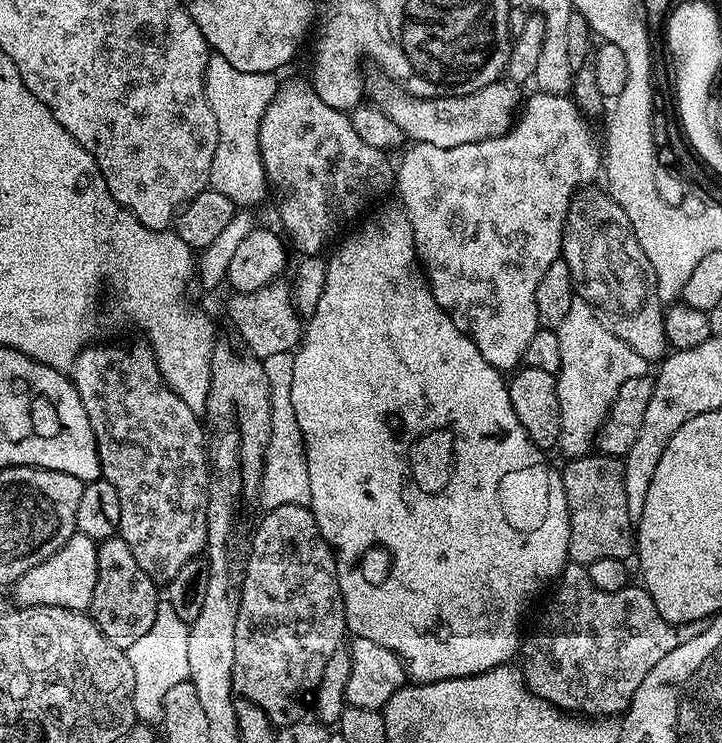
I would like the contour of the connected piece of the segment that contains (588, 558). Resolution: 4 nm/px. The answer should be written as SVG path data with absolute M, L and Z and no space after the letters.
M589 454L568 460L562 468L564 493L568 503L570 538L568 558L573 564L587 565L598 558L627 561L634 552L634 522L626 506L624 461L615 456Z

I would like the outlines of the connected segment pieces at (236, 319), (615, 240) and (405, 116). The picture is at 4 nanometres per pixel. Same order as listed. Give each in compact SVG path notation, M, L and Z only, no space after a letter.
M273 282L262 290L237 292L228 304L228 320L236 336L245 344L247 351L256 358L270 354L292 352L299 345L302 335L302 318L296 313L292 290L287 283Z
M588 186L572 197L564 227L562 258L570 266L575 295L595 310L606 330L638 350L644 360L663 360L670 345L664 333L666 308L658 298L654 266L650 266L646 250L638 246L626 210L607 191Z
M497 82L465 96L439 96L422 98L412 96L401 90L395 83L376 84L370 88L379 109L394 120L399 130L404 132L409 141L429 144L439 148L466 146L470 142L485 140L491 136L500 136L514 123L514 113L521 107L517 85L511 82Z

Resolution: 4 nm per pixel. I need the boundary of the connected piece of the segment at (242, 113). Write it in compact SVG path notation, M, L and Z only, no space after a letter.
M209 55L204 89L214 110L214 119L218 121L218 150L214 150L213 173L224 172L228 184L240 184L239 203L244 206L256 203L264 192L266 177L261 164L258 130L262 126L262 114L274 98L278 87L277 77L271 72L243 72L234 70L226 58Z

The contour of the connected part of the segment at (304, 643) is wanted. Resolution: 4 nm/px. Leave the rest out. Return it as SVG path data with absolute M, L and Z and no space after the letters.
M287 504L269 508L263 515L248 548L244 581L238 584L232 691L239 699L254 702L274 726L283 726L305 715L304 699L315 693L330 654L345 643L344 603L338 586L336 557L322 538L311 507Z

